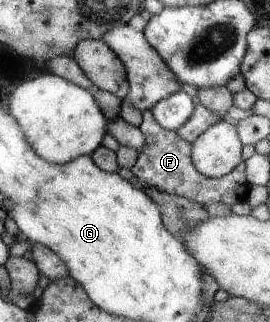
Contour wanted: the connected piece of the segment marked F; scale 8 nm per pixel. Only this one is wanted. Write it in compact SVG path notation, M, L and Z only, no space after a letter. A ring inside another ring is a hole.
M150 110L143 112L139 129L145 137L146 147L143 149L143 153L138 155L135 165L130 168L136 184L142 187L149 185L149 187L155 187L163 193L180 196L200 205L221 202L227 206L233 206L239 201L245 201L247 193L252 187L245 175L245 163L235 167L233 172L227 176L221 178L205 177L205 175L201 175L200 171L197 171L196 165L193 163L191 143L181 139L177 132L160 127Z

